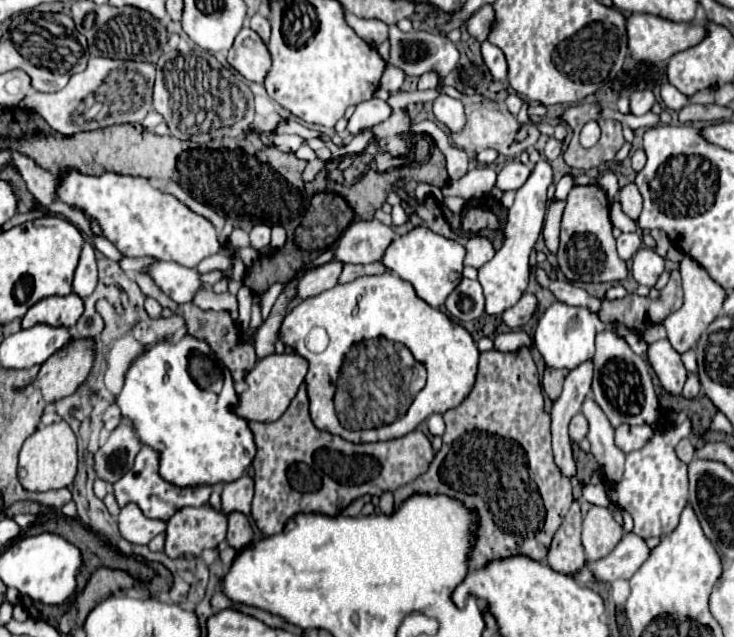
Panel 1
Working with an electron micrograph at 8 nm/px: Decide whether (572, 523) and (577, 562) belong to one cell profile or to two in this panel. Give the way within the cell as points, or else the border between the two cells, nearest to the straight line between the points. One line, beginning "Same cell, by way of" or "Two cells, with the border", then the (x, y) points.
Same cell, by way of (574, 541)

